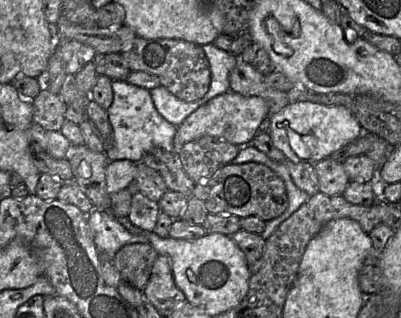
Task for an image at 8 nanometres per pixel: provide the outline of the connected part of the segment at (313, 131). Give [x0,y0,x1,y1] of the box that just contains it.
[271,101,363,165]

